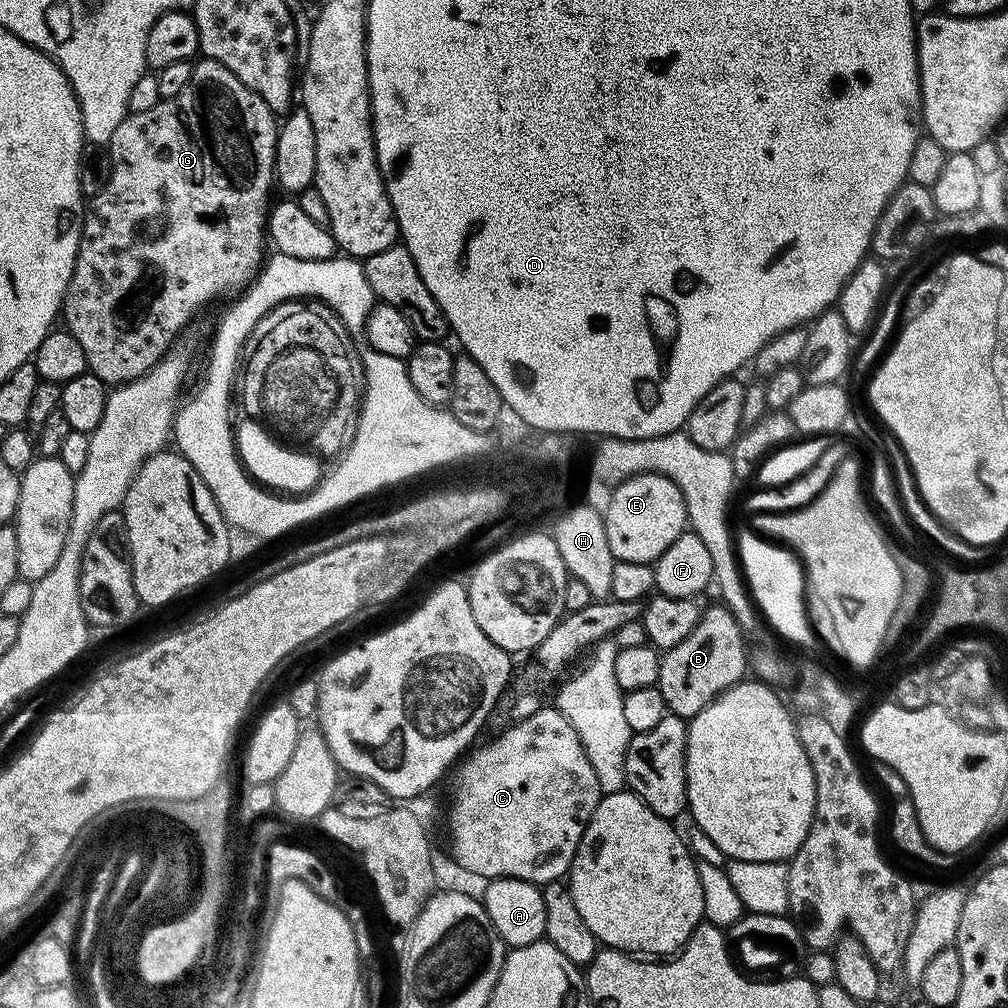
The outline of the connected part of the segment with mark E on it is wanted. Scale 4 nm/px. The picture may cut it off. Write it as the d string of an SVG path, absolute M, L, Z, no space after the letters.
M643 472L641 476L623 480L617 488L611 489L609 496L612 497L608 500L608 509L603 509L602 515L606 526L606 542L610 542L610 550L617 560L652 564L686 530L688 511L678 486L670 478L660 476L657 472Z

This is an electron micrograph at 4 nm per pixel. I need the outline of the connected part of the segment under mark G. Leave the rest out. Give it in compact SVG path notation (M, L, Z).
M200 58L192 65L190 82L182 86L182 90L173 96L165 96L150 110L129 112L124 117L122 126L114 130L114 138L106 145L109 160L112 161L112 173L106 186L97 196L91 197L87 205L84 222L80 229L80 249L76 255L76 265L68 283L62 305L62 324L86 350L88 371L93 372L103 384L119 386L137 380L142 374L150 371L158 363L168 349L181 338L184 327L196 316L199 308L207 306L211 300L224 296L227 292L235 293L255 280L265 259L266 248L266 213L270 208L268 191L274 188L274 154L276 153L276 133L278 116L254 94L226 66L217 60Z

